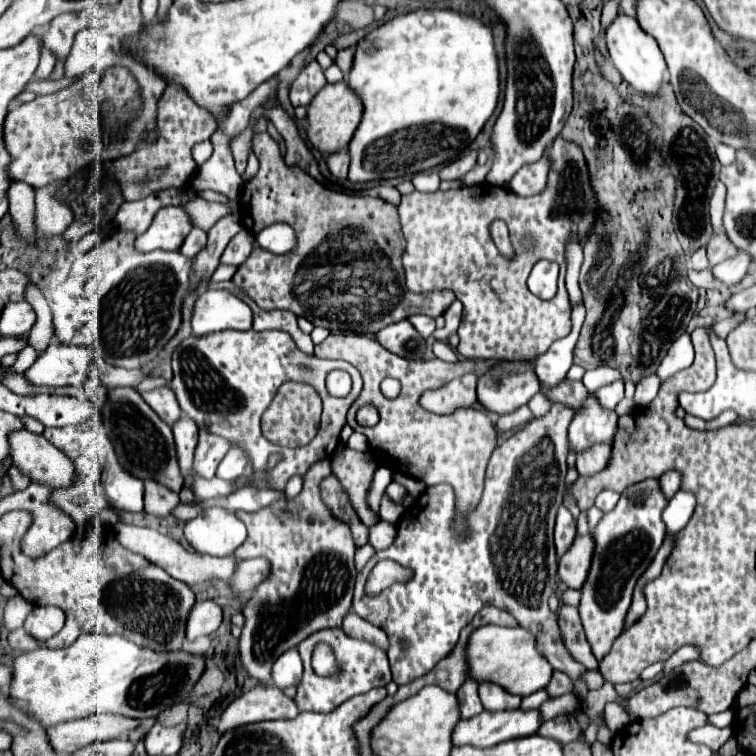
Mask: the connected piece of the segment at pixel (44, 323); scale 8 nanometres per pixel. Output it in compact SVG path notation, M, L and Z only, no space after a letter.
M30 281L30 285L26 285L26 301L36 311L36 323L30 329L30 345L38 353L42 353L50 345L50 339L54 335L54 329L52 329L52 313L50 313L50 307L48 307L46 299L40 293L40 289L32 281Z

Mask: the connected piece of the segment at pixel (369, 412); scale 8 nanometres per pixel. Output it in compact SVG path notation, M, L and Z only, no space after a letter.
M362 407L362 409L358 411L358 423L360 423L360 425L376 425L376 423L378 423L378 413L376 413L372 407L370 407L370 409L368 409L368 407L366 407L366 409Z

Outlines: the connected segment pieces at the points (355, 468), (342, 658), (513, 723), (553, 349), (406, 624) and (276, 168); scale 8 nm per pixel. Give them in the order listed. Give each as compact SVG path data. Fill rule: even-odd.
M344 449L332 457L332 473L338 477L342 487L346 489L352 507L360 515L362 523L374 527L380 517L368 507L368 491L372 487L372 477L378 465L374 463L370 453L358 453L352 449Z
M326 629L324 631L324 637L322 637L322 631L306 637L296 649L304 661L304 677L296 689L296 697L294 697L294 703L298 705L300 711L318 711L318 713L330 713L332 709L336 709L338 705L342 705L346 699L352 697L352 671L348 671L348 653L336 653L336 663L338 663L338 673L336 675L328 675L328 677L320 677L314 673L314 669L311 666L312 653L314 653L314 647L318 643L326 643L328 639L334 641L334 631L332 629Z
M536 709L522 711L482 711L478 717L460 719L454 727L454 747L472 745L472 747L494 747L502 741L510 741L516 737L534 735L540 727L540 713Z
M576 305L572 311L572 323L574 323L572 333L560 341L554 341L546 353L532 359L534 371L538 373L538 379L546 387L554 387L566 377L566 373L572 365L572 351L574 351L574 345L578 341L580 327L584 323L584 315L586 315L584 305Z
M554 403L552 409L540 417L532 419L530 425L518 429L512 437L504 439L492 453L486 469L486 489L482 495L482 501L478 509L470 515L470 535L468 539L460 541L454 535L450 535L450 521L454 517L454 491L450 485L434 485L428 487L400 517L398 521L398 533L386 551L378 551L358 573L356 579L356 591L354 591L354 613L358 613L362 619L382 627L390 639L388 659L392 669L392 679L398 685L410 683L416 677L422 677L434 665L446 657L462 631L464 625L472 621L472 617L486 605L494 605L498 609L506 609L516 621L530 629L538 639L538 651L550 661L554 669L564 671L574 681L574 695L578 699L586 699L586 685L578 679L584 671L584 665L574 661L566 647L560 641L558 635L558 615L548 607L548 597L554 593L552 583L556 583L556 571L558 571L558 559L554 549L554 519L556 511L564 501L564 477L566 477L566 455L568 455L568 425L574 417L574 409L566 409L562 403ZM380 559L394 559L400 565L406 565L414 571L414 577L404 583L394 583L392 587L384 589L382 593L370 597L366 593L366 579L374 565Z
M256 133L254 135L254 145L252 145L258 161L260 161L260 169L258 173L246 181L244 185L244 193L240 195L240 215L242 215L242 221L246 227L260 227L256 223L262 223L264 225L272 225L272 223L288 223L294 233L296 233L296 247L290 251L290 253L284 253L284 255L274 255L274 253L250 253L250 257L240 265L240 275L236 271L236 275L232 277L232 283L234 285L240 285L262 309L266 311L272 311L272 309L290 309L294 315L302 315L306 317L308 321L312 321L316 327L326 327L330 331L352 331L352 333L376 333L380 329L384 329L386 325L390 323L396 323L396 321L402 321L414 313L426 313L430 317L438 317L442 315L448 307L454 302L456 296L453 291L442 290L433 291L433 293L426 293L426 295L418 296L418 293L410 293L404 285L404 267L402 267L402 253L404 253L404 237L402 237L402 231L400 231L400 219L398 219L398 211L396 211L396 205L390 205L382 199L376 199L376 197L364 197L364 195L344 195L344 193L336 193L336 191L330 191L326 187L322 187L318 181L314 181L308 173L304 173L302 169L298 167L288 167L280 155L280 149L278 149L278 143L268 135L268 133Z

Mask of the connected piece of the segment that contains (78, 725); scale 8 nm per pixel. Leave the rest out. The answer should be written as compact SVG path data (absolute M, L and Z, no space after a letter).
M92 715L76 721L58 723L54 727L48 727L46 733L50 747L58 755L70 755L94 741L110 741L118 735L128 735L138 725L138 719L122 715Z

